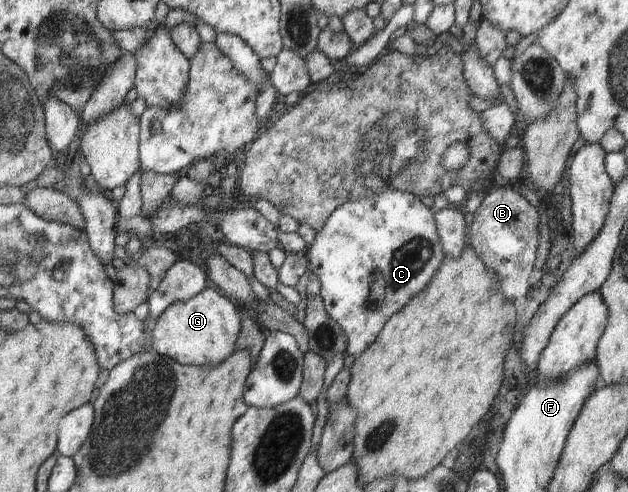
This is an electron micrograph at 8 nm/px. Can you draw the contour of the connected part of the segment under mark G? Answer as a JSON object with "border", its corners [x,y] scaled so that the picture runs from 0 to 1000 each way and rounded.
{"border":[[[339,581],[325,585],[301,610],[274,614],[244,654],[240,669],[242,713],[280,732],[290,742],[338,744],[357,734],[374,709],[376,687],[384,663],[384,634],[377,614],[354,598]]]}

